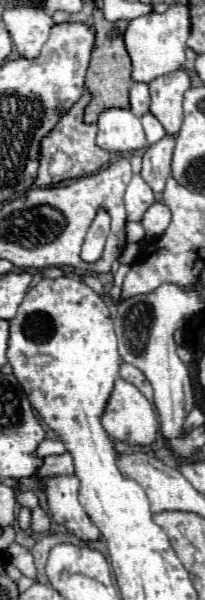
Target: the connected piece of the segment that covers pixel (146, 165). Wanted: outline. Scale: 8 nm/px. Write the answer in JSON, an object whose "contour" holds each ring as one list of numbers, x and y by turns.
{"contour":[[167,134,163,140,151,144,143,154,141,176,151,186,155,194,163,192,167,178,171,176,171,154,173,154,175,138]]}

